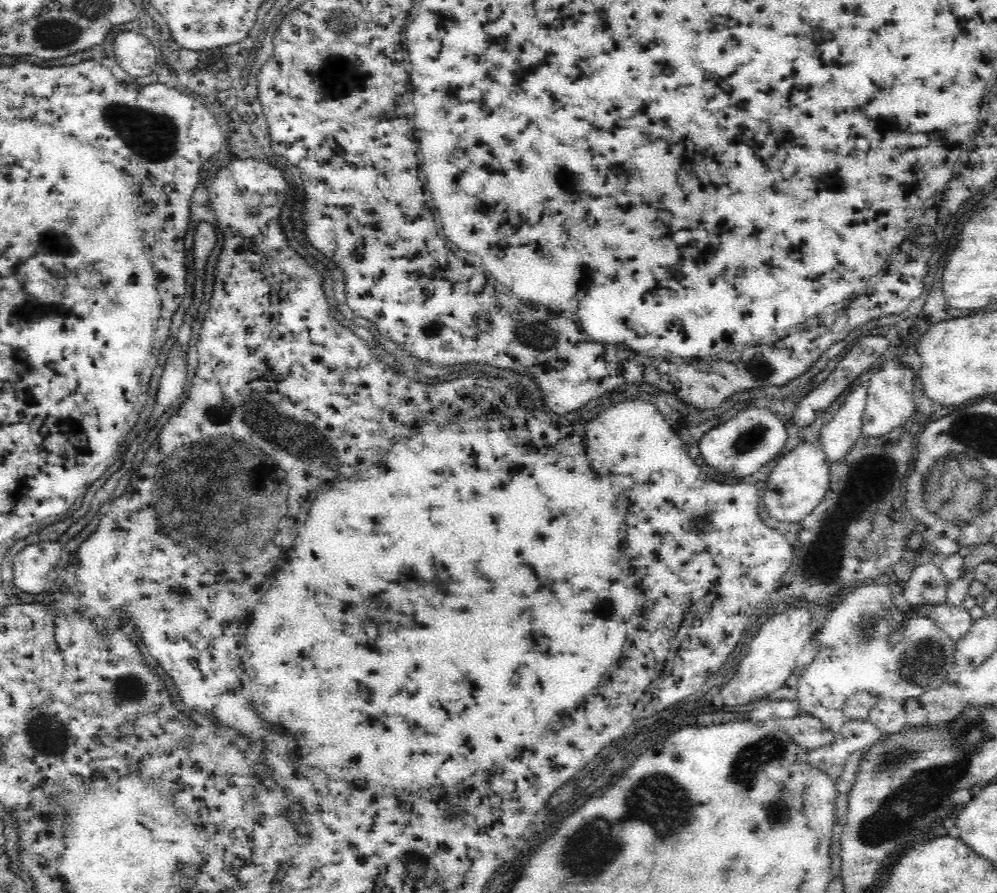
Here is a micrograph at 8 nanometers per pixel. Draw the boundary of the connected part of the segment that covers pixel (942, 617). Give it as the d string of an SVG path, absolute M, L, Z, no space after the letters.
M946 603L934 606L928 617L934 619L938 627L956 641L969 634L975 622L966 608L956 608Z

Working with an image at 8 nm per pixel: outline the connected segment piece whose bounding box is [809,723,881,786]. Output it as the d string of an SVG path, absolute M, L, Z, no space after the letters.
M844 723L831 744L809 751L811 765L826 775L835 786L850 756L876 742L880 736L880 731L871 723Z

